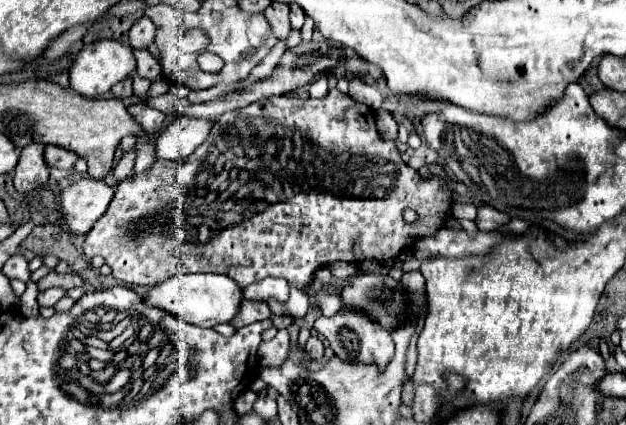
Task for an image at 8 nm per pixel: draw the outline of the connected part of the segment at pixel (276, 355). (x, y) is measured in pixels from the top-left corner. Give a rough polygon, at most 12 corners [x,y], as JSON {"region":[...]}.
{"region":[[278,331],[258,349],[260,365],[280,367],[288,359],[290,335]]}

